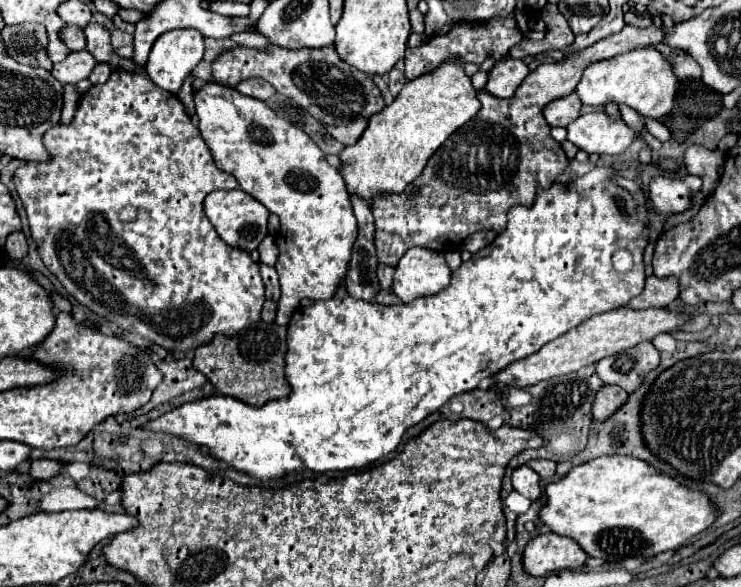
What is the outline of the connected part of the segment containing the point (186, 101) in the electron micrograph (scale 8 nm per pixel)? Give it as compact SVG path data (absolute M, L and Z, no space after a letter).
M189 75L189 77L183 81L183 85L181 85L179 93L177 93L177 97L179 97L179 99L181 99L181 103L185 105L185 109L187 109L189 117L193 117L193 115L195 115L195 105L193 105L193 81L195 81L195 77L193 77L193 75Z

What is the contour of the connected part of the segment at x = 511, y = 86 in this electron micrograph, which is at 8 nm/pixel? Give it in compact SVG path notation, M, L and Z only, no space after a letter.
M505 59L505 61L497 61L493 65L493 69L489 71L489 79L485 89L501 99L507 99L515 93L517 85L529 75L529 67L523 61L515 61L515 59Z

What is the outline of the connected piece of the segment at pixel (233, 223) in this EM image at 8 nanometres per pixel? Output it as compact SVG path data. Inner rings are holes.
M241 189L209 193L205 199L205 213L207 213L209 221L213 223L217 235L231 247L239 247L239 249L251 253L253 249L257 249L257 245L267 235L267 219L269 219L267 207Z

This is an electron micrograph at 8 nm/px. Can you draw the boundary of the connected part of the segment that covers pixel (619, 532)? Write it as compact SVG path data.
M627 455L597 457L593 461L577 465L561 481L547 485L545 495L547 505L541 509L541 521L553 533L575 539L589 557L601 557L609 563L619 563L629 557L651 559L665 551L677 551L685 545L685 541L711 527L719 515L719 509L707 493L689 489L647 461Z

